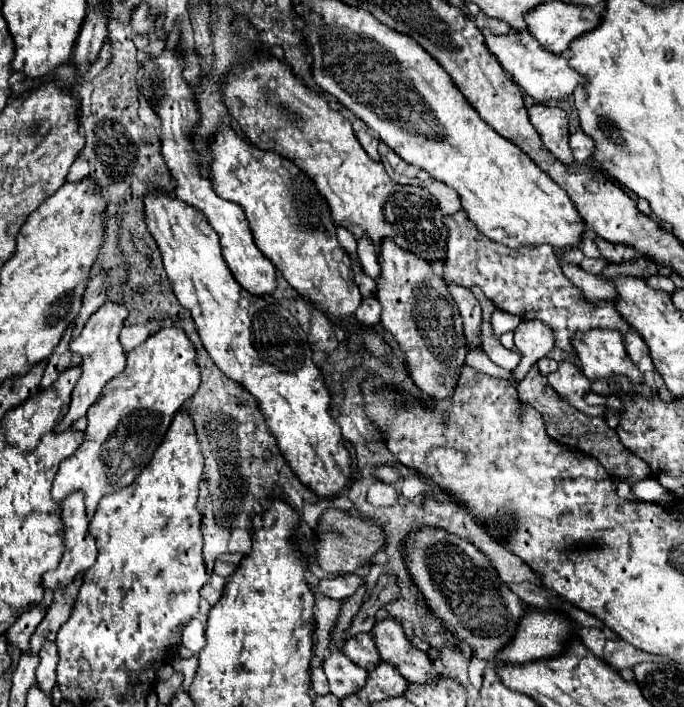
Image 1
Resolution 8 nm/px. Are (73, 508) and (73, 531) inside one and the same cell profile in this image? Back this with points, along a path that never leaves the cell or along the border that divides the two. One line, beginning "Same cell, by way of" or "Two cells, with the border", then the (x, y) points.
Same cell, by way of (77, 529)

